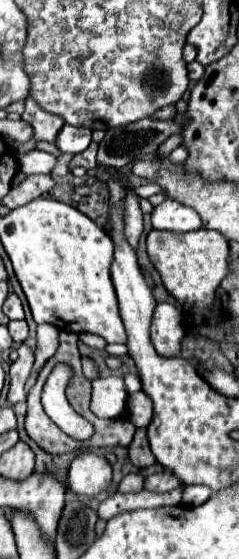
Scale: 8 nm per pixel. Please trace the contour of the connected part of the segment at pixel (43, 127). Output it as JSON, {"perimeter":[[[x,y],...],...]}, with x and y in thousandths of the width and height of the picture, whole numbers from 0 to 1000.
{"perimeter":[[[126,170],[109,174],[109,199],[100,199],[92,213],[117,216],[117,220],[142,227],[142,249],[117,252],[117,259],[67,259],[75,274],[109,274],[109,270],[142,267],[142,259],[151,259],[159,252],[209,252],[209,256],[226,256],[234,238],[243,238],[243,234],[259,231],[259,224],[268,224],[268,213],[251,213],[251,209],[226,206],[226,202],[184,199],[151,181],[134,181]]]}

